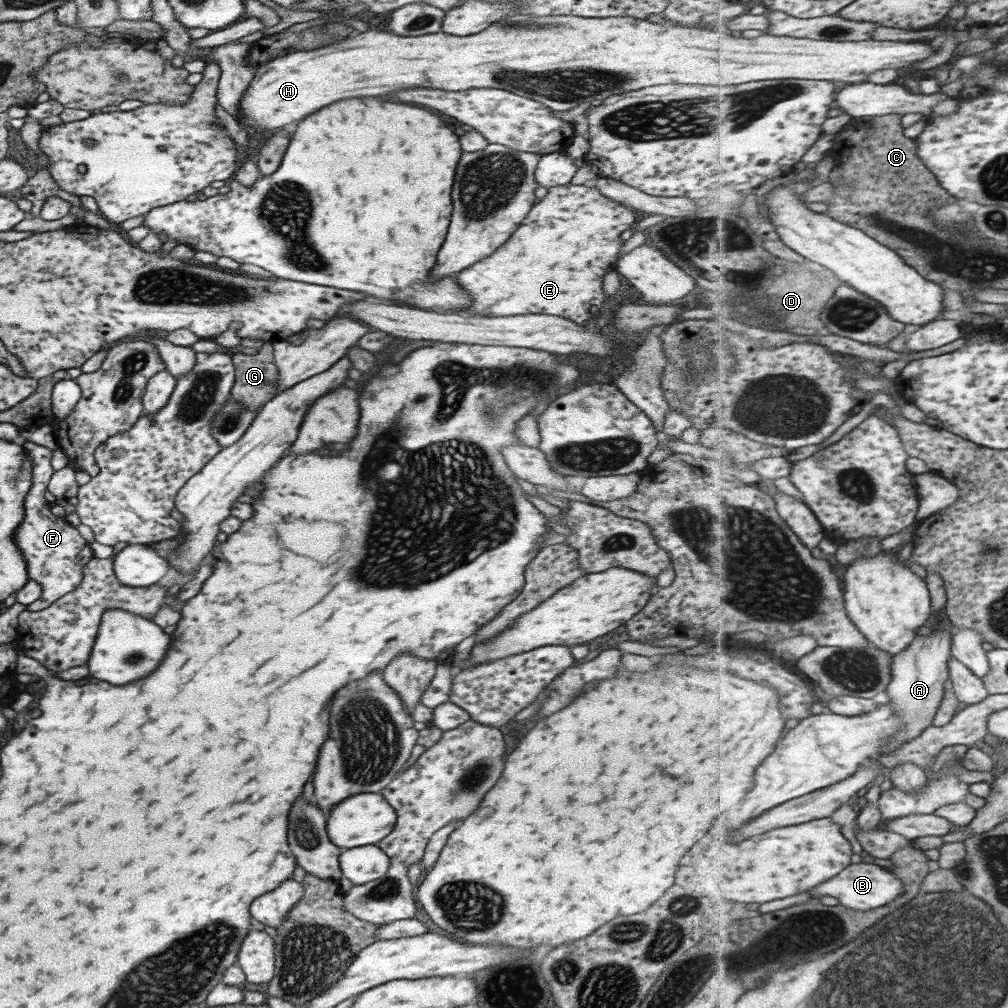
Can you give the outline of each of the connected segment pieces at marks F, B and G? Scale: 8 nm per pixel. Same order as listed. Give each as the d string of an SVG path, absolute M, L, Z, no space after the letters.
M21 441L21 445L27 450L27 455L31 459L31 484L23 499L23 518L14 530L12 540L20 550L22 559L26 562L28 578L35 580L41 587L39 598L26 606L28 611L38 611L47 608L53 601L71 592L81 582L82 568L85 563L88 563L93 558L93 554L89 543L79 535L75 527L72 527L65 518L54 516L49 511L53 503L47 497L46 486L52 475L50 465L51 451L44 446L39 446L29 441Z
M869 860L861 864L851 864L843 873L831 878L831 882L825 882L823 886L817 886L811 890L815 898L831 896L839 899L841 905L860 911L873 910L892 903L906 892L903 881L886 868L872 864Z
M263 343L254 351L232 351L230 358L234 366L234 382L230 395L249 410L256 410L277 393L277 367L273 364L272 346Z

